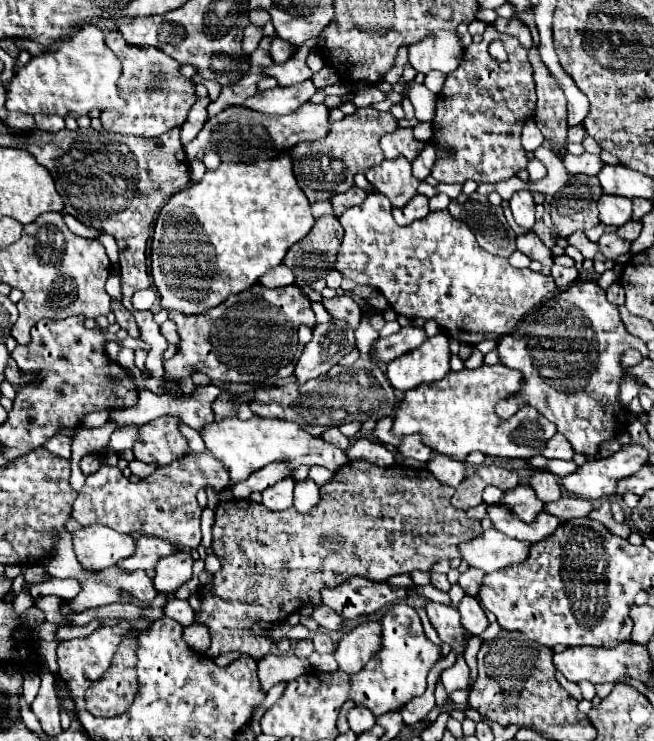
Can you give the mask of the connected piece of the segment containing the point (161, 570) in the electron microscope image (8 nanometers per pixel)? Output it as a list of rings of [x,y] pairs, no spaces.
[[[176,552],[170,558],[162,558],[156,568],[154,588],[158,592],[176,592],[186,580],[192,578],[192,564],[194,558],[190,552]]]

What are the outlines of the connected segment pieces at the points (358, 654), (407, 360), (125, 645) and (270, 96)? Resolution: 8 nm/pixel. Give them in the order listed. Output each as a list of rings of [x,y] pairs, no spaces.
[[[368,620],[358,624],[354,630],[342,634],[334,658],[340,670],[356,674],[370,660],[370,656],[378,652],[378,646],[380,646],[380,624],[376,620]]]
[[[446,334],[428,338],[420,348],[392,360],[386,368],[390,384],[400,390],[414,390],[422,382],[442,380],[450,372],[450,350]]]
[[[129,634],[122,640],[112,659],[108,672],[102,676],[102,682],[92,684],[86,692],[86,710],[94,716],[114,716],[122,714],[126,706],[134,700],[134,690],[138,686],[136,680],[137,656],[136,638]]]
[[[308,78],[300,84],[292,86],[276,86],[264,92],[254,94],[244,102],[248,108],[256,108],[266,114],[288,114],[292,110],[298,110],[304,102],[310,100],[310,96],[316,92],[314,82]]]

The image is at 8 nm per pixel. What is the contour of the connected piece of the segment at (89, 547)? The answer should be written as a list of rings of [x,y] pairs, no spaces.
[[[98,524],[74,532],[72,540],[80,564],[94,570],[114,566],[136,550],[136,538],[132,534],[118,534]]]

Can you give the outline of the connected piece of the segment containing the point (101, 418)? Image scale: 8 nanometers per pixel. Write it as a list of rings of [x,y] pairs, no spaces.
[[[104,410],[104,412],[92,412],[92,414],[88,414],[86,418],[84,418],[84,428],[100,428],[100,426],[104,426],[106,422],[108,422],[108,410]]]

